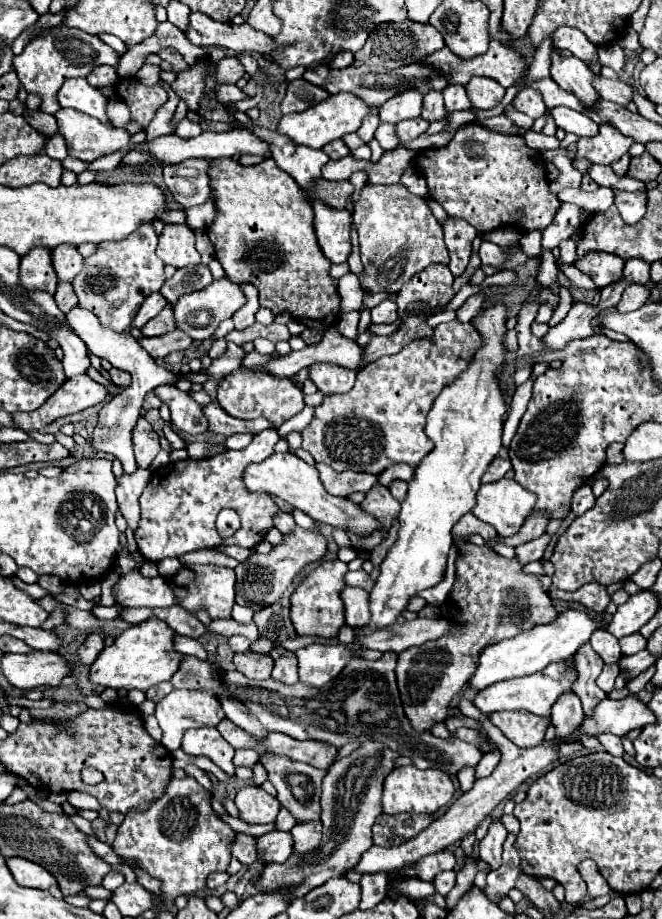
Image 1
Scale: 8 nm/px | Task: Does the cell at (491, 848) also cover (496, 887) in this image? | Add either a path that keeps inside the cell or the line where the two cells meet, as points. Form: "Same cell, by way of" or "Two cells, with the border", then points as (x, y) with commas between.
Two cells, with the border (490, 870), (497, 870), (502, 865), (502, 846), (505, 842), (505, 839), (507, 838), (508, 832)

